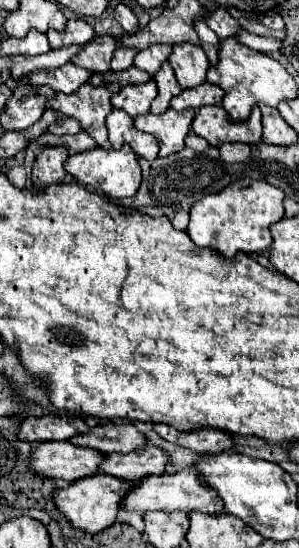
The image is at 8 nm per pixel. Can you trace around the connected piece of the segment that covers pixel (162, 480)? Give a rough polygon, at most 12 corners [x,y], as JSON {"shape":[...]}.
{"shape":[[194,468],[144,476],[120,510],[224,512]]}

